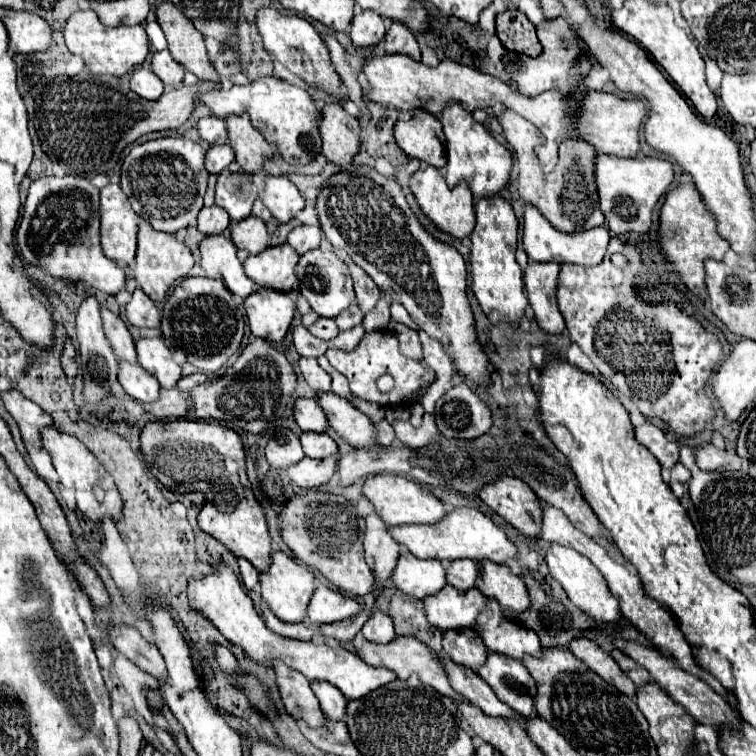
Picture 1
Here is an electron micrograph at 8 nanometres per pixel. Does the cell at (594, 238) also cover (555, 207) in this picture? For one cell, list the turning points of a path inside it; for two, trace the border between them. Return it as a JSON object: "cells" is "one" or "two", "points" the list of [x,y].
{"cells":"two","points":[[525,205],[529,204],[536,207],[555,229],[565,233],[580,233],[605,225]]}

